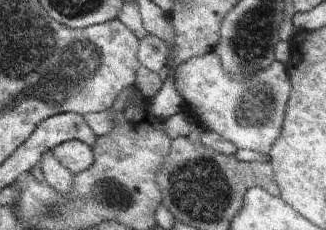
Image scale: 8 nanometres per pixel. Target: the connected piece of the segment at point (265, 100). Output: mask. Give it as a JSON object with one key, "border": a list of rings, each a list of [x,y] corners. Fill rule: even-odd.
{"border":[[[212,51],[202,56],[192,57],[175,68],[173,83],[177,93],[182,97],[184,112],[190,117],[197,117],[205,124],[208,131],[214,131],[219,137],[231,142],[236,149],[244,149],[268,155],[273,142],[278,138],[283,123],[285,108],[290,94],[291,82],[284,64],[274,61],[267,69],[260,72],[231,77],[226,74],[220,57]]]}

